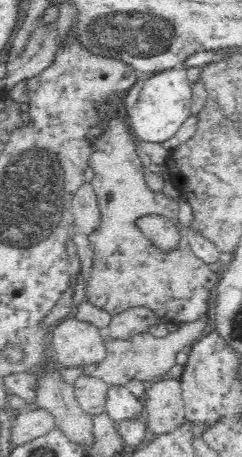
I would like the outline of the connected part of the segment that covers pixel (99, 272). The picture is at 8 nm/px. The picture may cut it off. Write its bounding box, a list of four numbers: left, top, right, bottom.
[86,109,219,338]

